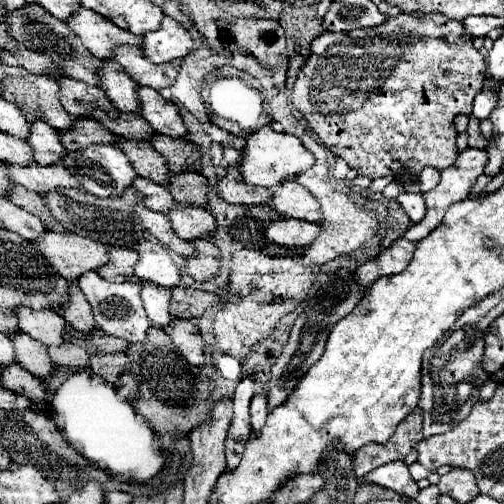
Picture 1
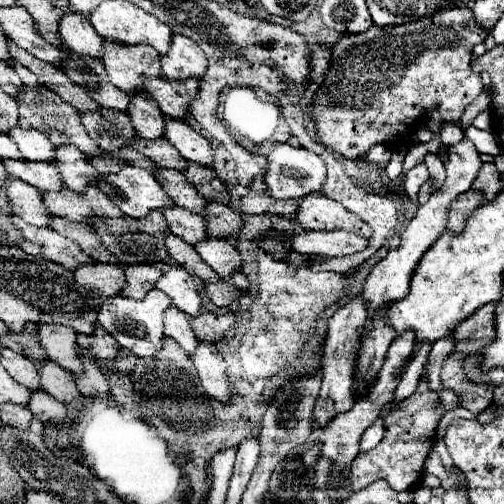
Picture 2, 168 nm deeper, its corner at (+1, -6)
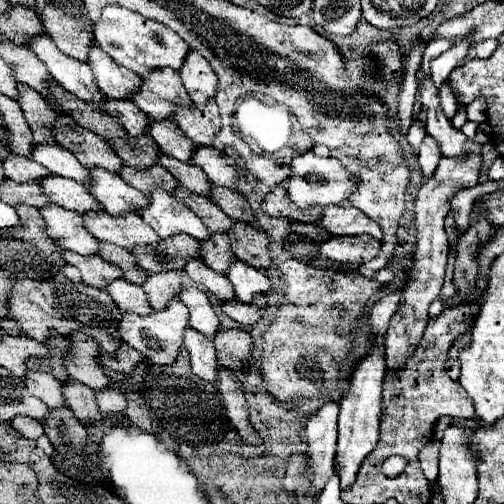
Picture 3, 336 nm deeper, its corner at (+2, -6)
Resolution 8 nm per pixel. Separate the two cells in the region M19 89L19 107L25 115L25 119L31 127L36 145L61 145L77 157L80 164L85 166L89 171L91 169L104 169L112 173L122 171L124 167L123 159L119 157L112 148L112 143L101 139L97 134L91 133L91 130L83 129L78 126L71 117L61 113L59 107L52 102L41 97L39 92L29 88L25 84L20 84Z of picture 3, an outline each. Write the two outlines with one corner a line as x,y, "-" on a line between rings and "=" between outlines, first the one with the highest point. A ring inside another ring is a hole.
19,83
18,89
17,103
31,127
36,145
59,145
53,132
57,128
61,113
59,107
54,102
42,98
39,92
25,84
=
60,113
57,128
53,131
59,145
77,157
89,171
104,169
112,173
122,171
123,159
112,148
112,143
101,139
91,130
78,126
71,117

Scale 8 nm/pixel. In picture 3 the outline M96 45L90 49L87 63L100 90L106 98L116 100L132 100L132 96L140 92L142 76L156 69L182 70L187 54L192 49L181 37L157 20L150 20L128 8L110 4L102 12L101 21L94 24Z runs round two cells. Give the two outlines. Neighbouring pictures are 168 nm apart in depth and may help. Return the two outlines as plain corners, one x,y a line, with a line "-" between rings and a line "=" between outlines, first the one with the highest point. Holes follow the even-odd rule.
110,4
102,12
101,21
94,24
94,37
98,48
111,56
124,69
145,76
146,72
156,69
182,70
187,54
192,49
181,37
157,20
150,20
128,8
=
98,45
90,49
90,57
86,64
93,70
96,82
106,98
132,100
132,96
140,92
142,76
124,69
124,66
117,64
111,56
98,48

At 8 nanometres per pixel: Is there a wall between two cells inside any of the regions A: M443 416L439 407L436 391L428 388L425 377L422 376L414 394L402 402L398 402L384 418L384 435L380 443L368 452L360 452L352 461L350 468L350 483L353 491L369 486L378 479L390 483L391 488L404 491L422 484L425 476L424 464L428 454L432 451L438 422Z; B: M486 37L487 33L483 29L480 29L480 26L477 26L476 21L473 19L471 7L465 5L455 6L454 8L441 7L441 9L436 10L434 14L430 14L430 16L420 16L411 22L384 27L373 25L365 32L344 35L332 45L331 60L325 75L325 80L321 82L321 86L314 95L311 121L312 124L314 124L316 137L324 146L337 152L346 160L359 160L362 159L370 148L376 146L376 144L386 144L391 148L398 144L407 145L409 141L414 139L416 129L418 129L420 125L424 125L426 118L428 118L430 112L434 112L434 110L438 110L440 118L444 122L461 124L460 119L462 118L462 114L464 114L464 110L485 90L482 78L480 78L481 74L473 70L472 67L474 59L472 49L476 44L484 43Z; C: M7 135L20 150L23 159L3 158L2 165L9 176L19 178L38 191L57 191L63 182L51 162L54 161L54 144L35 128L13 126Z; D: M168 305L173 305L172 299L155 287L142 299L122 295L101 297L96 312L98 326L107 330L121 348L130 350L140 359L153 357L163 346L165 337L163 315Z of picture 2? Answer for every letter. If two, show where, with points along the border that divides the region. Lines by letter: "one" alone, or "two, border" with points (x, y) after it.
A: one
B: one
C: two, border (23, 159), (47, 161), (50, 163)
D: one

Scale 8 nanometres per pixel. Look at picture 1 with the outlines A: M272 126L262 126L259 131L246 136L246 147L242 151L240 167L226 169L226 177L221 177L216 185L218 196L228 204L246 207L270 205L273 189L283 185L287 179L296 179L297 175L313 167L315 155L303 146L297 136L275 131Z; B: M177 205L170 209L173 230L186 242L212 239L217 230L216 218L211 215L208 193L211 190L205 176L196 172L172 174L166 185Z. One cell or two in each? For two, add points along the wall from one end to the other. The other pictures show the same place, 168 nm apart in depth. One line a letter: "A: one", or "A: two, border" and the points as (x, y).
A: two, border (240, 167), (239, 171), (242, 178), (247, 183), (272, 189)
B: two, border (177, 203), (197, 205), (209, 209)

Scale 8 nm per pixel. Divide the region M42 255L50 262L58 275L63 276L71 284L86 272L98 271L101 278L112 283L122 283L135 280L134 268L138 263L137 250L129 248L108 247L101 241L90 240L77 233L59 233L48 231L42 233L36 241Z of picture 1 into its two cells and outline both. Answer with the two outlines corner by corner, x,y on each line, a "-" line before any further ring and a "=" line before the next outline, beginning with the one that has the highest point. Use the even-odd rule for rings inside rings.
42,233
36,241
42,255
58,275
71,284
86,272
98,271
110,262
108,245
77,233
=
108,247
110,262
98,269
104,280
112,283
122,283
135,280
134,268
138,263
137,250
129,248

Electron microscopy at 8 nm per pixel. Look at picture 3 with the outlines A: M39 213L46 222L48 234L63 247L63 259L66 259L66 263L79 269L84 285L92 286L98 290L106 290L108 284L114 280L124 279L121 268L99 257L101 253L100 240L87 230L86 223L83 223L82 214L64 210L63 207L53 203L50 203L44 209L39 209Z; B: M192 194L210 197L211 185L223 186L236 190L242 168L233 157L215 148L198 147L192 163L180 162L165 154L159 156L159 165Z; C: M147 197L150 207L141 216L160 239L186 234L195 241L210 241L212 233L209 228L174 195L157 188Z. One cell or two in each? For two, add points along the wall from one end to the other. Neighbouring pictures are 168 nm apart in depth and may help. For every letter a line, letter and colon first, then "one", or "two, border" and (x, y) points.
A: two, border (63, 249), (70, 249), (84, 256), (98, 256)
B: two, border (191, 163), (195, 163), (202, 170), (211, 184)
C: one

